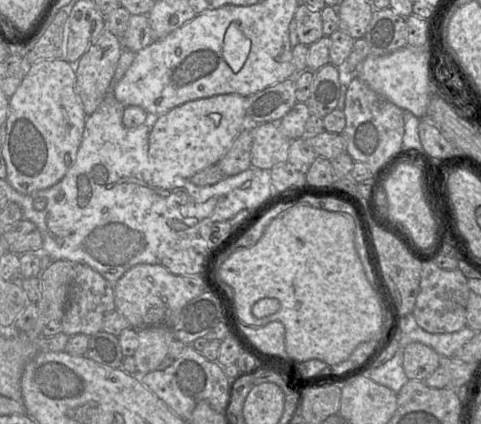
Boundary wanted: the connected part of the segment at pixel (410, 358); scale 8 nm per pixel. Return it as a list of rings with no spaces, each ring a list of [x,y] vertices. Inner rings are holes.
[[[413,342],[403,349],[402,366],[409,380],[425,380],[440,366],[440,355],[429,346]]]

